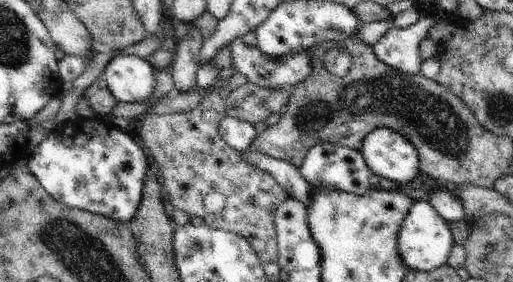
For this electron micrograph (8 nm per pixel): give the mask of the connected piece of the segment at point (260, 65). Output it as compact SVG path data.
M242 37L232 39L229 44L237 70L246 75L248 81L271 89L298 86L313 69L311 52L312 49L306 49L280 58L246 45Z

